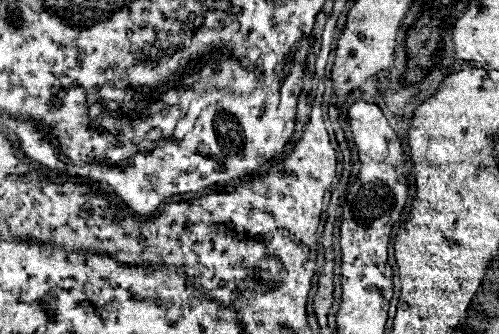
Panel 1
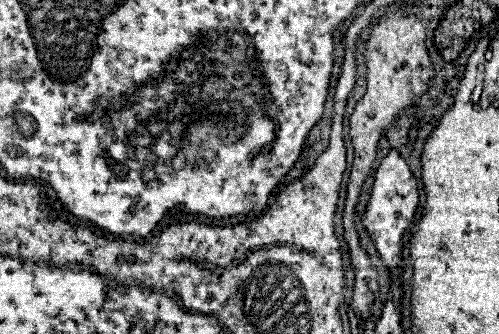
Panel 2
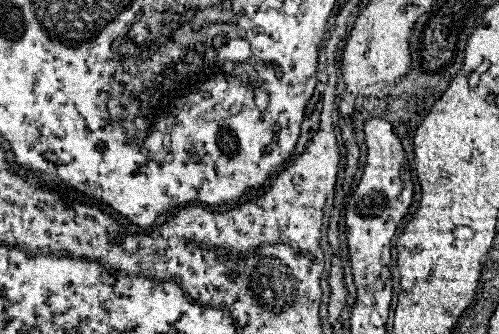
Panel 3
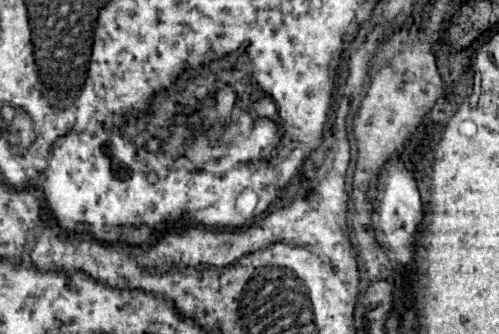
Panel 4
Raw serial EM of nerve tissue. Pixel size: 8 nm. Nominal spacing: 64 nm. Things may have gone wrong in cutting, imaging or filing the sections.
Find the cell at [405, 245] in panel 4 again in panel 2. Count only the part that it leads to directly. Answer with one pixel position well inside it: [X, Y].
[394, 200]

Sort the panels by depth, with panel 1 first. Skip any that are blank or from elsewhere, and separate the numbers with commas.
1, 3, 2, 4

